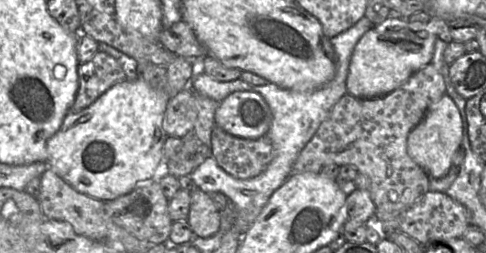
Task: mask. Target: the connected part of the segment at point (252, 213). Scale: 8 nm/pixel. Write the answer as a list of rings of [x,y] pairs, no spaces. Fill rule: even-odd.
[[[363,16],[349,29],[330,39],[335,53],[335,75],[328,83],[311,91],[294,91],[281,88],[273,83],[252,85],[241,78],[229,82],[220,82],[206,73],[197,76],[188,85],[193,91],[219,103],[236,91],[256,92],[265,99],[272,113],[271,126],[267,135],[272,142],[273,158],[262,173],[250,179],[237,179],[225,172],[218,165],[216,159],[210,156],[190,174],[199,189],[205,193],[221,192],[230,199],[231,203],[235,204],[236,208],[233,209],[234,226],[231,229],[243,236],[256,220],[270,196],[292,174],[293,164],[300,151],[330,115],[336,103],[347,93],[346,79],[353,50],[360,38],[373,26],[376,25],[373,25],[368,18]]]

